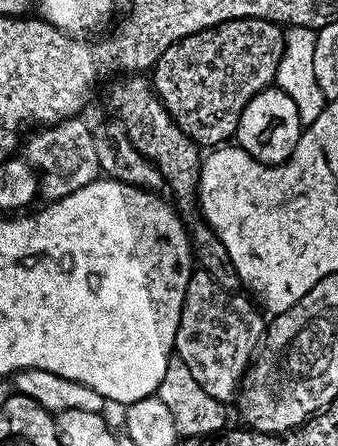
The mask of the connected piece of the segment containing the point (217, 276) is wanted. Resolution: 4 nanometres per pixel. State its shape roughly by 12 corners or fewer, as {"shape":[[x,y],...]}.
{"shape":[[144,76],[112,82],[109,105],[173,192],[200,272],[242,288],[199,212],[199,147]]}

